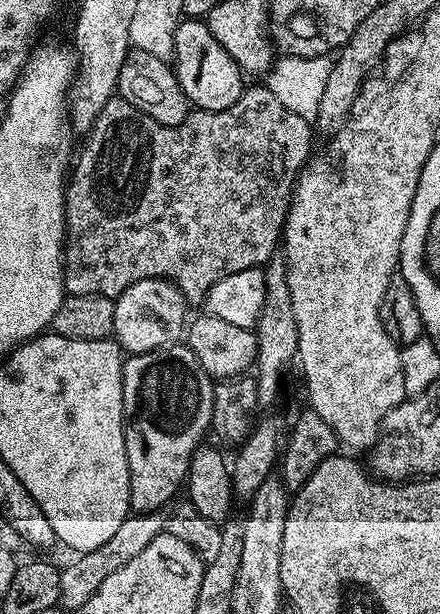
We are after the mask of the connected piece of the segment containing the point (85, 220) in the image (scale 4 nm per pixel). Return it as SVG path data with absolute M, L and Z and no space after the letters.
M265 85L248 86L241 93L241 97L237 97L237 101L229 105L229 109L192 110L187 119L181 121L181 125L161 125L129 101L122 97L112 97L105 109L97 113L97 121L91 126L91 130L86 132L87 144L80 155L78 152L69 175L65 205L67 233L63 248L63 286L66 294L114 297L129 289L131 283L142 279L170 279L179 287L188 304L199 305L209 293L209 289L213 289L213 285L221 281L221 277L229 277L229 273L241 273L241 269L263 267L272 262L274 255L271 254L277 251L281 243L283 223L287 219L287 209L291 205L291 192L295 189L295 180L299 178L299 170L307 164L313 154L311 129L313 127L310 122L283 105L280 98L275 97Z

